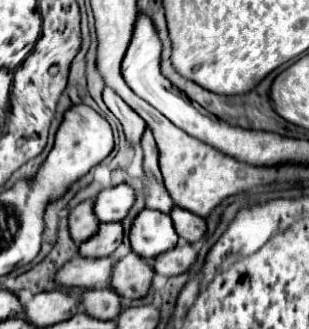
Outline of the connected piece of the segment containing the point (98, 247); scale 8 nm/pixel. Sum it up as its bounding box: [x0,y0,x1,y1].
[80,223,122,259]

